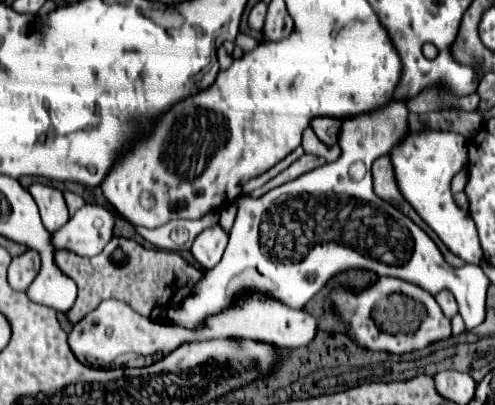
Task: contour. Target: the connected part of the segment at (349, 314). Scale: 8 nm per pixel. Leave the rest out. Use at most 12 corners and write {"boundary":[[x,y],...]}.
{"boundary":[[380,277],[332,299],[350,337],[408,353],[452,335],[416,285]]}

